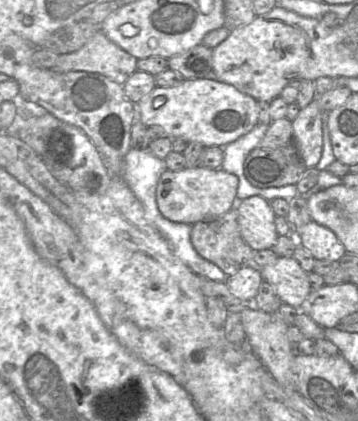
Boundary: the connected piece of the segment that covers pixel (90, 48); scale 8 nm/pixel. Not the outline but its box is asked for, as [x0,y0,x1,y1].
[51,31,137,86]

